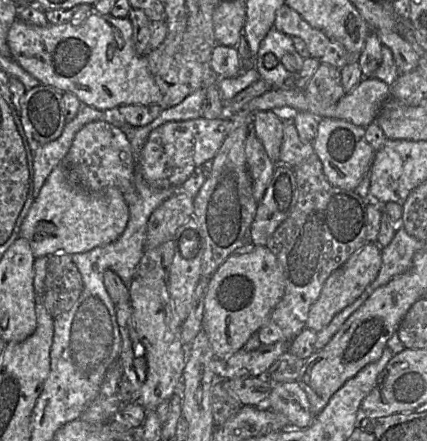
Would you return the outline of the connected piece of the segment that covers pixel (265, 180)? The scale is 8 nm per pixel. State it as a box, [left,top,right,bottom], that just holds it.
[245,133,276,203]

